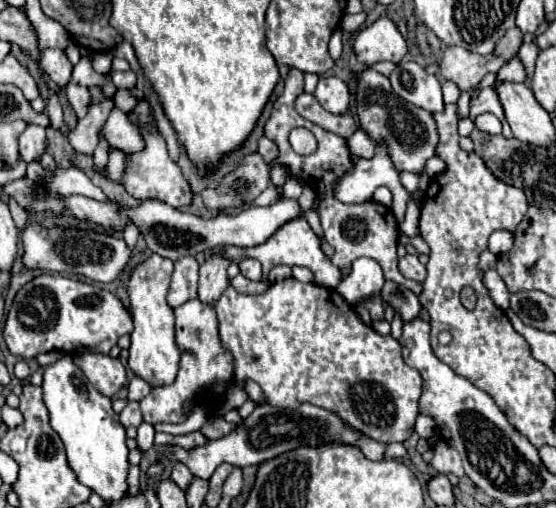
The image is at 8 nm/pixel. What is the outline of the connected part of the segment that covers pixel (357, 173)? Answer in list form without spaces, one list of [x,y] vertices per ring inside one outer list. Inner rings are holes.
[[[383,140],[375,144],[375,156],[371,160],[357,160],[355,170],[341,178],[335,196],[345,204],[367,202],[373,198],[373,192],[379,186],[387,186],[393,192],[393,214],[397,222],[403,222],[409,194],[399,182],[397,170],[393,168],[389,156],[389,148]]]

